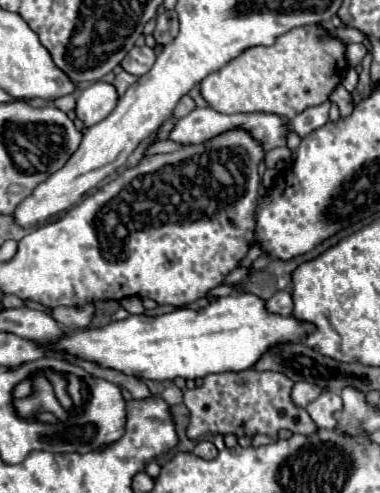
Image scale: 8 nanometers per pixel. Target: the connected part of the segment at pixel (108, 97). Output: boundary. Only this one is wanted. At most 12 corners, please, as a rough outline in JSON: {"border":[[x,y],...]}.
{"border":[[98,80],[80,92],[76,116],[90,128],[116,108],[116,88]]}

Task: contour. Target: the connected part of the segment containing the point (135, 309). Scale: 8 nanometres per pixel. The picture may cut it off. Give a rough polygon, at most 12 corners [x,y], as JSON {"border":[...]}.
{"border":[[122,298],[120,304],[130,314],[144,314],[140,298]]}

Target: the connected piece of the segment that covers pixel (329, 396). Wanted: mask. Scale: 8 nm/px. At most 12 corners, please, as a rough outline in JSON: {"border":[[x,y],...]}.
{"border":[[324,392],[306,410],[320,428],[334,428],[342,410],[338,392]]}

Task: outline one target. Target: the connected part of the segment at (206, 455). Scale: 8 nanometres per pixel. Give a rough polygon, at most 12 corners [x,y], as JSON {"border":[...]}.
{"border":[[200,440],[194,454],[212,460],[218,456],[216,446],[210,440]]}

